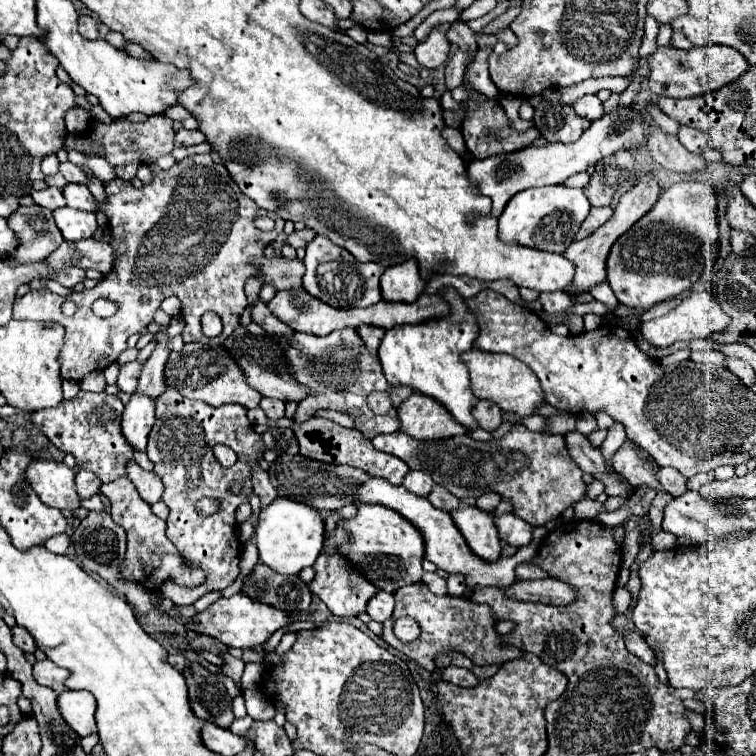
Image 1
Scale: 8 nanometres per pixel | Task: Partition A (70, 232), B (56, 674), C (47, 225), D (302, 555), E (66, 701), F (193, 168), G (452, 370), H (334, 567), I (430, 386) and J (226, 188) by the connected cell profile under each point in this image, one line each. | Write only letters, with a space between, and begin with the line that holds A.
A
B
C
D
E
F J
G I
H

